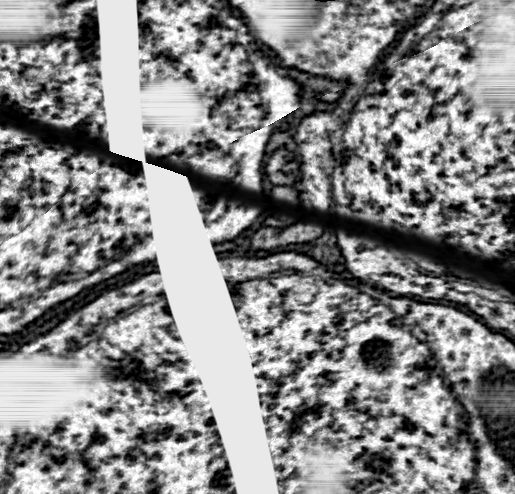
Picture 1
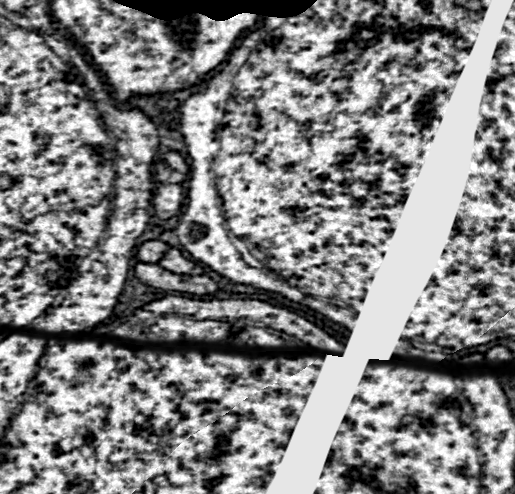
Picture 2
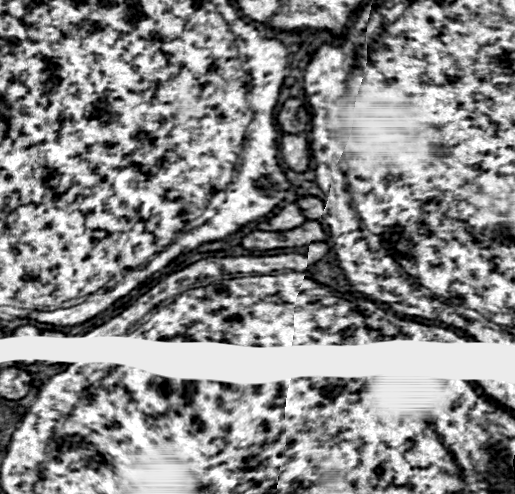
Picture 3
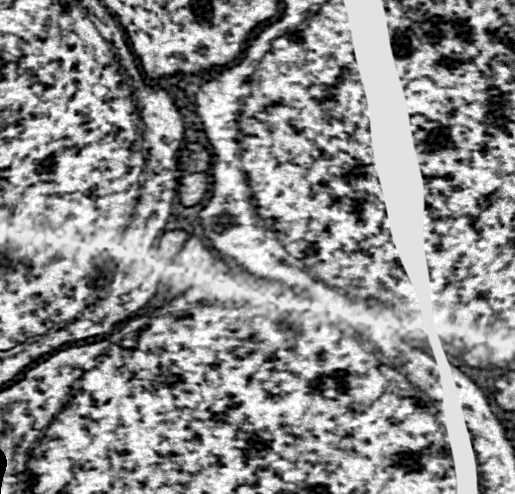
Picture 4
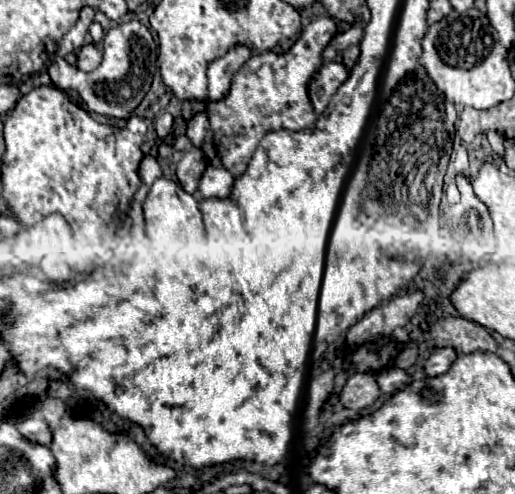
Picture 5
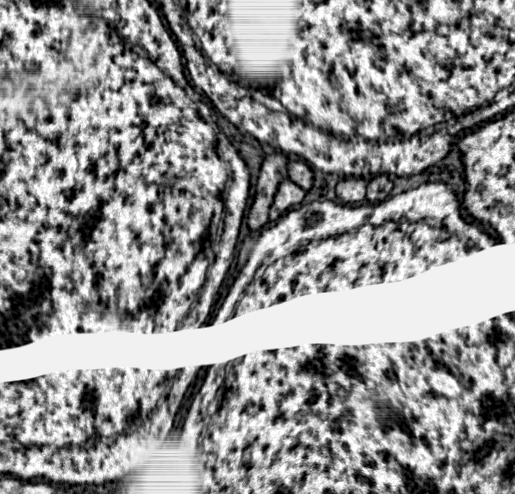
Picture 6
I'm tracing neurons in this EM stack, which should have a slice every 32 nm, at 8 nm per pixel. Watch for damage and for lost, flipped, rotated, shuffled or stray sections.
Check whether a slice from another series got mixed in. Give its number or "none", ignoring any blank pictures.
5

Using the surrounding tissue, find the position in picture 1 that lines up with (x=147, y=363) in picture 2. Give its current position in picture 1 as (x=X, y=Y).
(x=311, y=357)

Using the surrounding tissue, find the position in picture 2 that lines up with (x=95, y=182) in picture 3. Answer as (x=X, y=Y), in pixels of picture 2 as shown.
(x=359, y=217)

